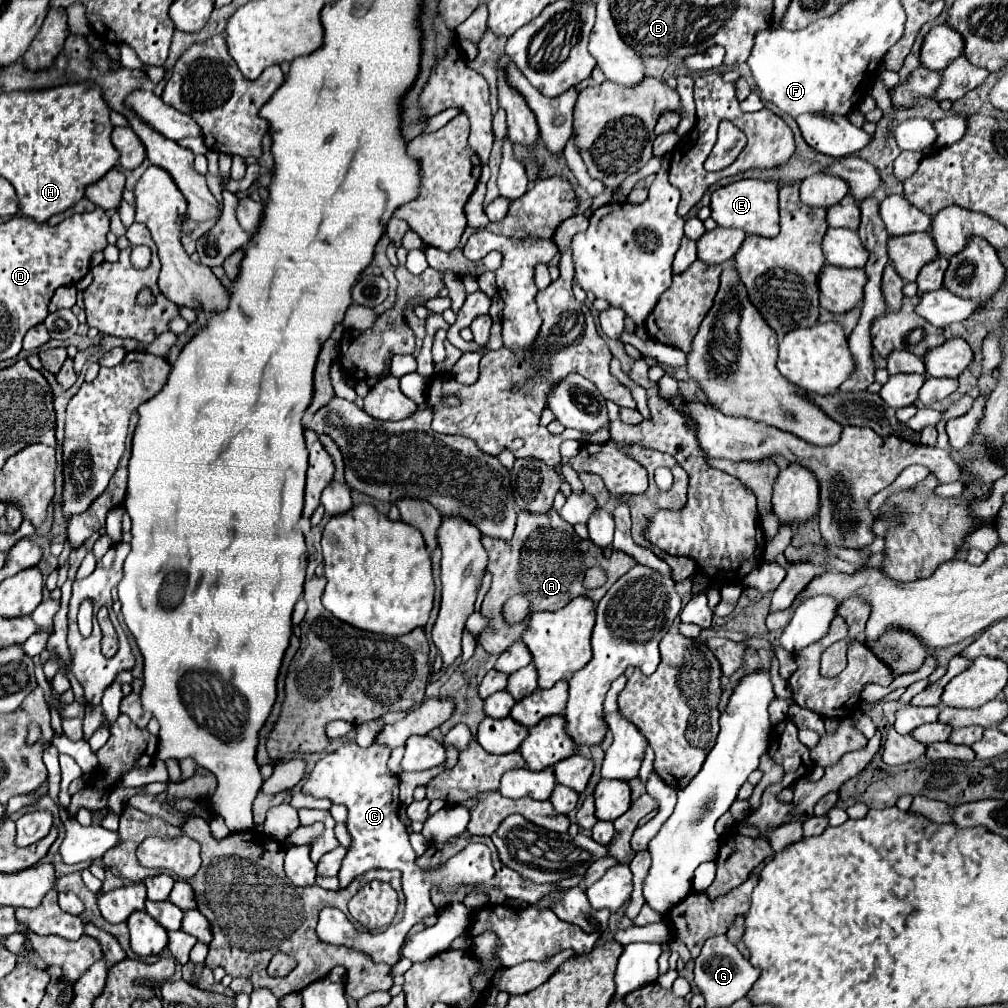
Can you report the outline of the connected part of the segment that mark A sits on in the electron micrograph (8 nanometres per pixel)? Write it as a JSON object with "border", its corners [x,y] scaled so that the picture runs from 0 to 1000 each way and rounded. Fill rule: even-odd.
{"border":[[[547,503],[547,509],[515,507],[515,527],[511,527],[507,537],[479,533],[479,543],[485,551],[483,566],[489,570],[489,576],[487,576],[487,584],[483,586],[479,595],[477,607],[483,612],[489,612],[489,626],[487,628],[481,626],[479,632],[475,632],[475,638],[485,650],[497,650],[509,636],[513,636],[519,624],[523,624],[523,616],[527,614],[527,608],[553,606],[561,602],[566,594],[570,594],[570,584],[578,580],[582,564],[594,561],[602,568],[602,578],[586,586],[586,594],[594,598],[596,592],[602,588],[602,584],[614,572],[618,572],[618,568],[622,568],[628,561],[632,561],[632,557],[626,551],[612,547],[612,545],[608,545],[608,549],[601,553],[598,546],[591,543],[586,535],[574,535],[570,531],[568,521],[555,523],[555,519],[547,519],[547,513],[557,513],[551,503]],[[509,590],[521,590],[527,596],[523,612],[511,620],[499,616],[497,610],[497,604],[503,592],[509,592]],[[483,632],[485,632],[485,638],[483,638]]]}

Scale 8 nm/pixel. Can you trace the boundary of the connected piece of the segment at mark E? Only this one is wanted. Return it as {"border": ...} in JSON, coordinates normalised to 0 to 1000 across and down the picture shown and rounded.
{"border":[[[737,178],[713,186],[705,193],[705,215],[715,225],[737,227],[741,233],[771,235],[773,233],[773,205],[771,205],[771,182],[769,180],[751,180]]]}

